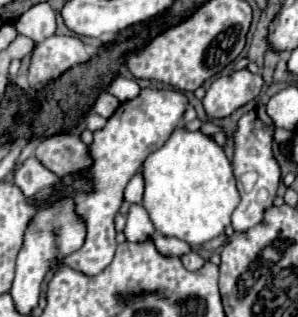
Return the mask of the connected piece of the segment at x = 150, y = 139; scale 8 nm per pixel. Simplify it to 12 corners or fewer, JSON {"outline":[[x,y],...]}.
{"outline":[[144,88],[94,132],[92,194],[72,194],[88,222],[64,264],[102,272],[114,216],[142,162],[182,126],[180,90]]}

